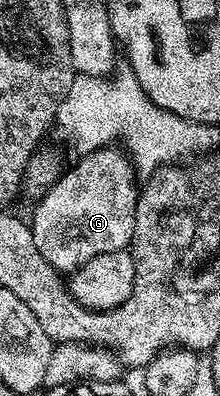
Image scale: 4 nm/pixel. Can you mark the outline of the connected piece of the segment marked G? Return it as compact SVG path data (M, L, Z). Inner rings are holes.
M107 146L98 148L94 152L87 152L81 157L79 164L74 164L70 169L63 171L59 175L58 181L46 191L41 200L33 205L34 217L29 217L28 223L32 230L32 238L36 242L36 250L40 250L40 254L44 254L44 262L48 262L60 274L73 274L78 271L80 266L84 266L84 262L88 262L92 258L96 258L100 254L108 254L109 252L120 252L129 249L130 239L132 238L132 230L136 230L136 202L138 201L138 193L140 191L139 181L136 179L136 173L133 163L125 151L118 146Z

